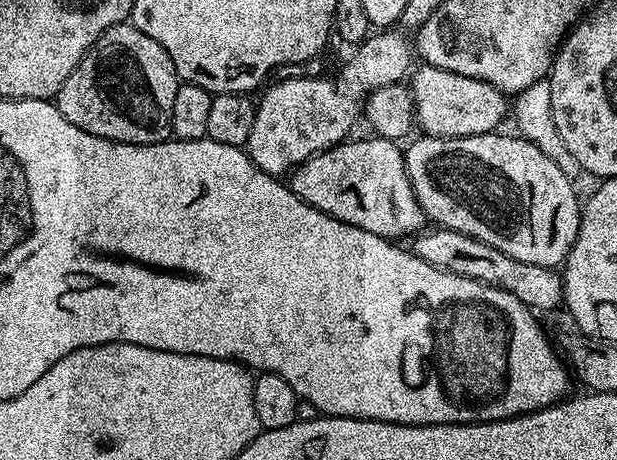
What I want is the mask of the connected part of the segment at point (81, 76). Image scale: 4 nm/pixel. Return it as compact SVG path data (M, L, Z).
M130 22L114 24L65 78L57 107L73 126L122 144L159 144L172 139L173 97L180 86L169 54Z

